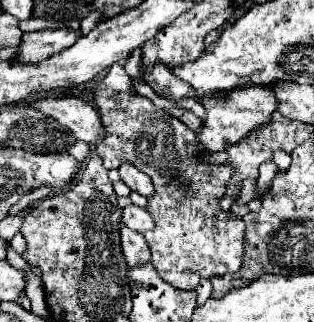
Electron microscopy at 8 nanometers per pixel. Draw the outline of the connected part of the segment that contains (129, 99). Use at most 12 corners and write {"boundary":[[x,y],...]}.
{"boundary":[[114,63],[94,103],[110,171],[154,183],[144,233],[176,289],[236,273],[242,217],[220,207],[234,167]]}

